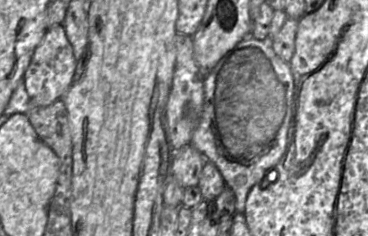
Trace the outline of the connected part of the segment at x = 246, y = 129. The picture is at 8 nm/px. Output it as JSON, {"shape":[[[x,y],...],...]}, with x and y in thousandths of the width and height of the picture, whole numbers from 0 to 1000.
{"shape":[[[682,148],[663,161],[630,212],[614,225],[584,284],[557,314],[552,479],[541,530],[524,559],[519,614],[557,665],[560,682],[579,691],[592,712],[609,758],[611,784],[633,805],[641,839],[641,898],[666,898],[677,809],[688,788],[709,767],[726,729],[750,703],[774,640],[783,593],[783,551],[796,475],[796,394],[799,343],[785,267],[769,258],[750,233],[731,169],[698,169]]]}

